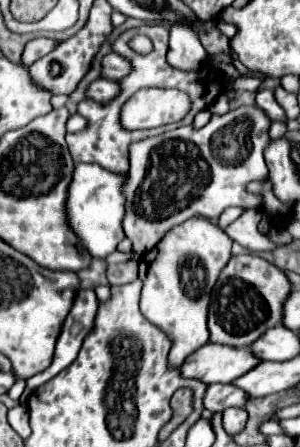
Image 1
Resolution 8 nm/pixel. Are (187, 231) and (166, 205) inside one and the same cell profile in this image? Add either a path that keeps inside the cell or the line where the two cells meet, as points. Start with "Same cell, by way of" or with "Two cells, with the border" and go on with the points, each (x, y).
Two cells, with the border (140, 257), (152, 250), (164, 237), (164, 234), (168, 233), (168, 230), (172, 230), (172, 228), (190, 218), (204, 217), (216, 221)

